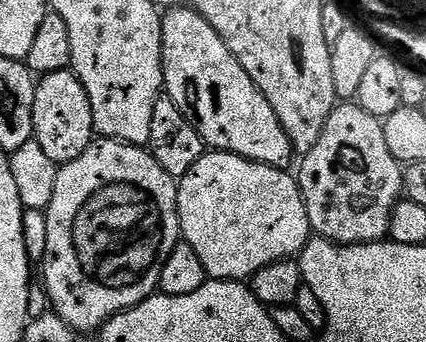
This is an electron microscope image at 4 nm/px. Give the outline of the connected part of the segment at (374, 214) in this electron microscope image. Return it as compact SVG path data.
M341 101L334 107L319 141L310 151L304 152L301 172L295 178L301 186L301 196L307 205L309 230L314 236L329 239L332 243L380 243L389 235L393 210L403 198L403 165L387 149L387 133L382 120L371 117L367 109L353 101Z

